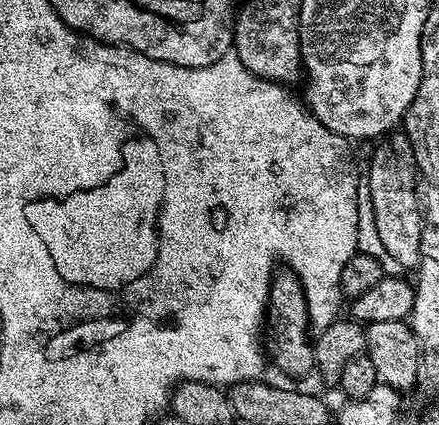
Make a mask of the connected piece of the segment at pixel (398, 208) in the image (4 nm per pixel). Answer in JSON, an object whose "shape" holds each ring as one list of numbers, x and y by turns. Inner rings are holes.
{"shape":[[398,129,387,134,377,144,374,156,370,159,370,172,365,172,364,181,370,190,372,197,372,213,376,217,376,233,380,233,380,242,388,254,393,257,404,269,417,268,422,260,422,212,420,206,420,179,416,153,412,149,412,141,406,135,405,130]]}

